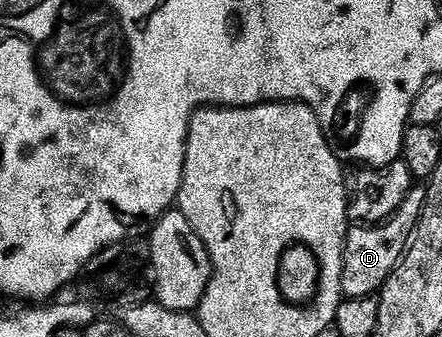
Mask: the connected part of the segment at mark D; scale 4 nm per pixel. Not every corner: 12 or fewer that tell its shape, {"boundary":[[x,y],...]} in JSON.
{"boundary":[[415,185],[384,224],[354,224],[342,253],[346,298],[377,295],[422,218]]}

